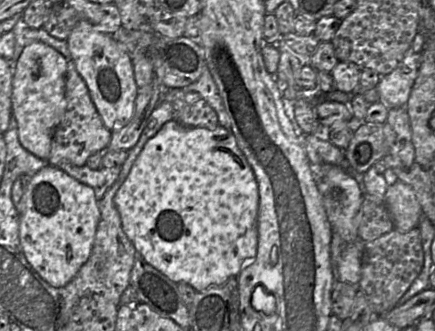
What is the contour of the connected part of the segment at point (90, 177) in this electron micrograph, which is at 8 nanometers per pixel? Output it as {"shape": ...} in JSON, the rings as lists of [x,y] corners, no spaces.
{"shape":[[[61,163],[57,166],[59,169],[64,171],[66,174],[71,176],[72,178],[76,179],[77,181],[90,186],[94,190],[96,201],[101,201],[106,193],[106,191],[114,184],[117,180],[121,167],[114,167],[114,168],[100,168],[100,169],[90,169],[88,166],[76,166],[71,163]]]}

